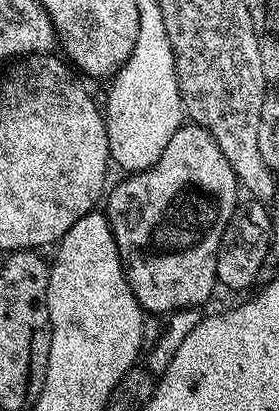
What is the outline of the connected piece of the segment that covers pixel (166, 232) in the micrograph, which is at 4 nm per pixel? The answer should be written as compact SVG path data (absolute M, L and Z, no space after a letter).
M182 123L179 130L167 142L167 150L159 154L159 162L148 172L129 174L122 184L112 185L103 211L109 217L109 225L119 250L119 258L125 266L125 276L129 279L135 298L142 309L149 314L168 314L181 308L200 309L209 300L213 287L218 287L217 251L227 222L239 203L239 185L231 162L223 158L223 150L197 124Z

